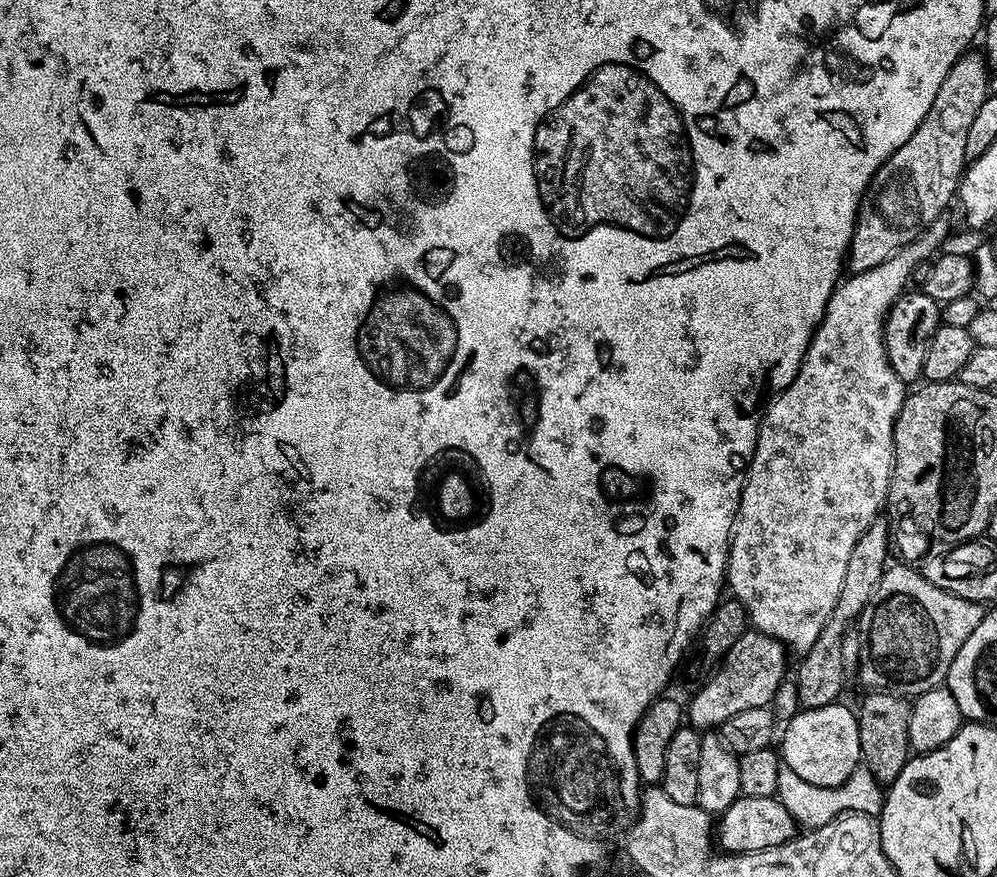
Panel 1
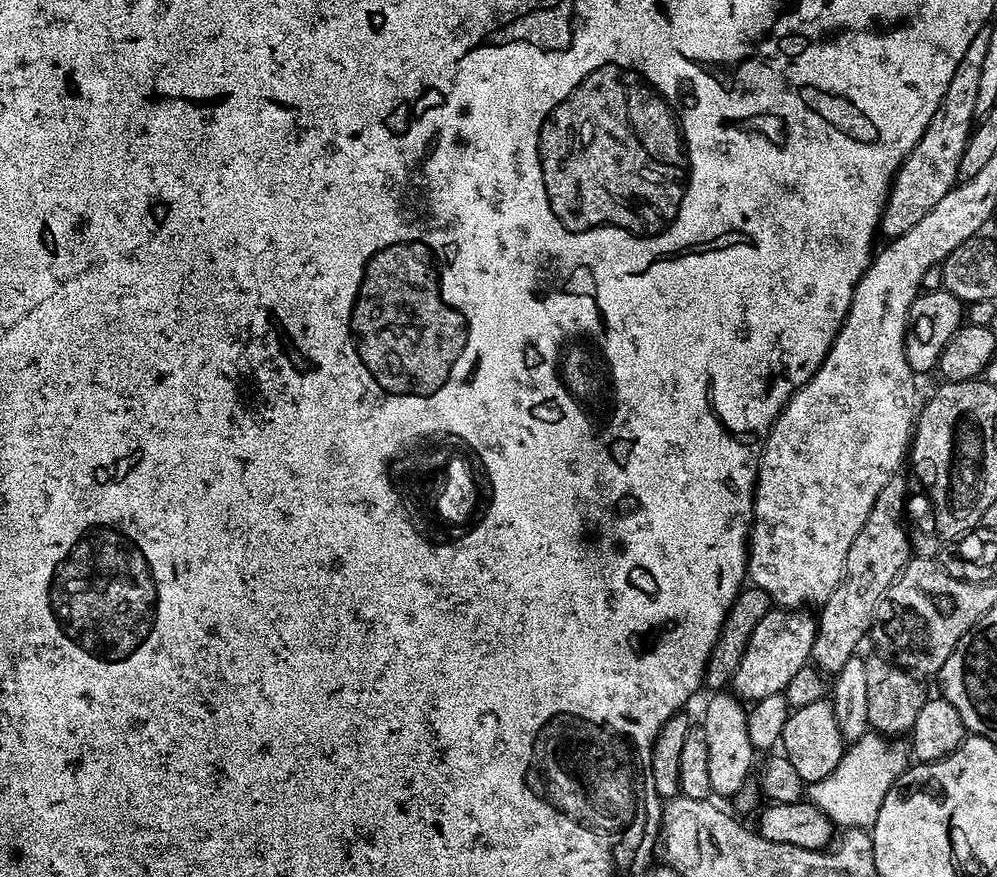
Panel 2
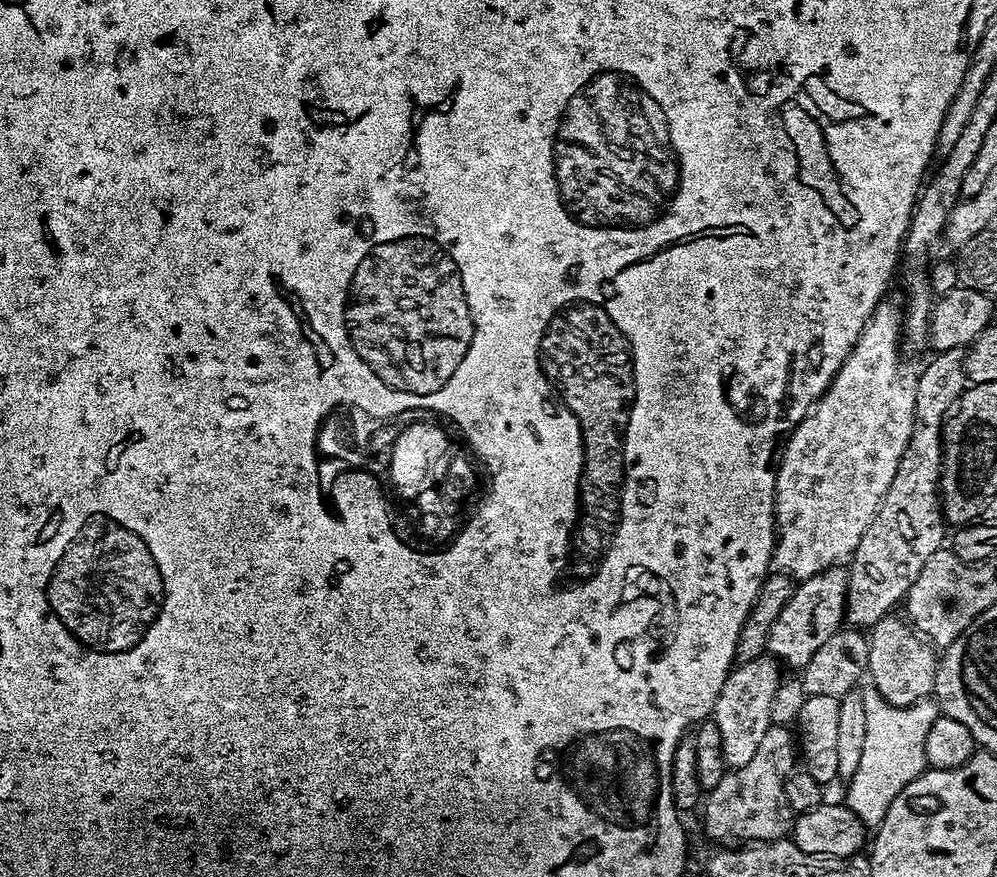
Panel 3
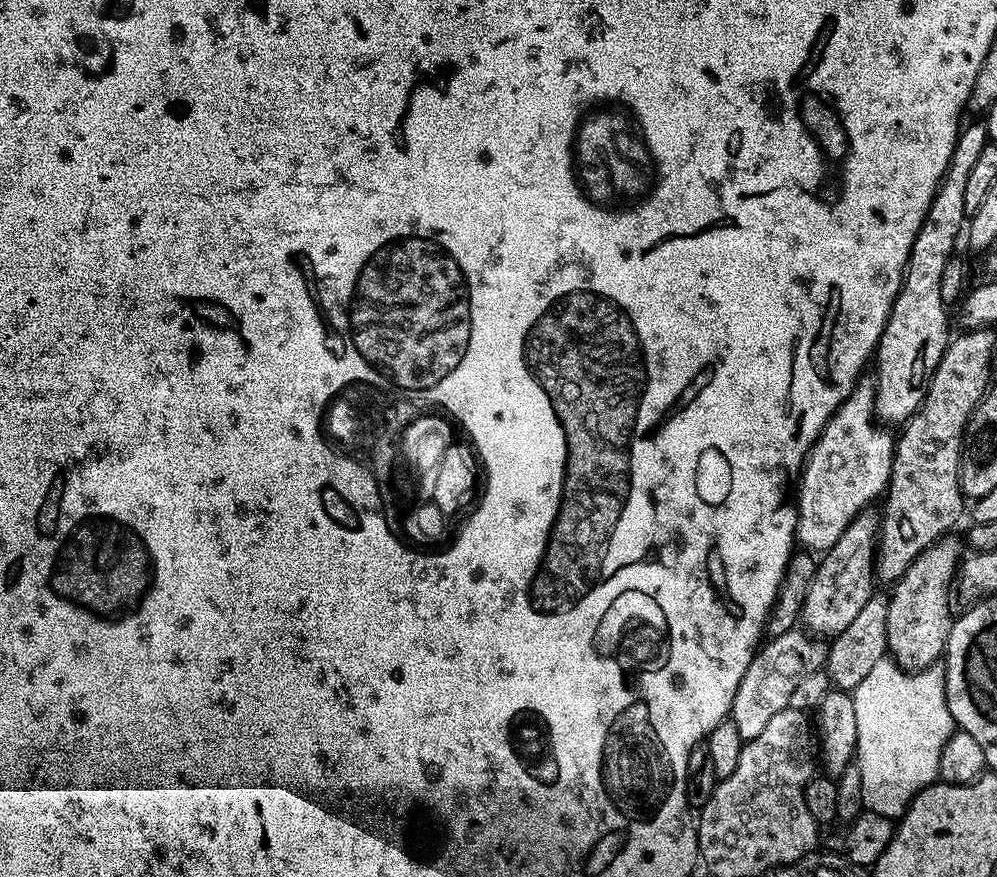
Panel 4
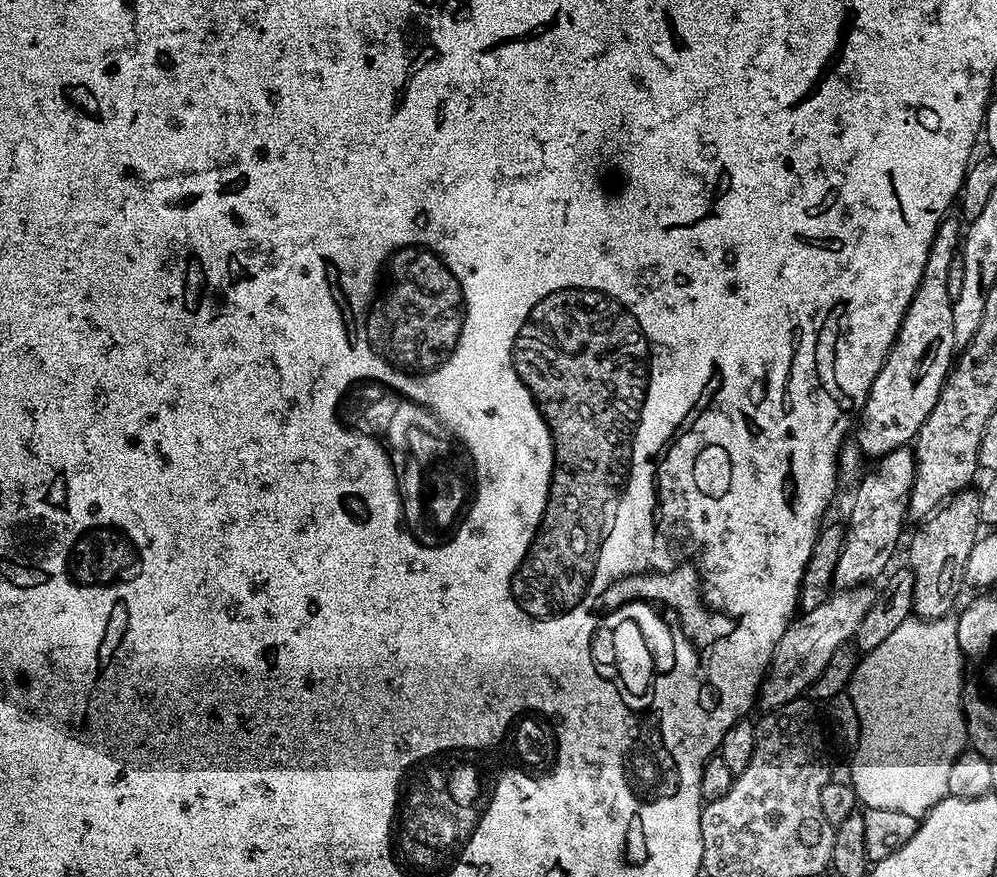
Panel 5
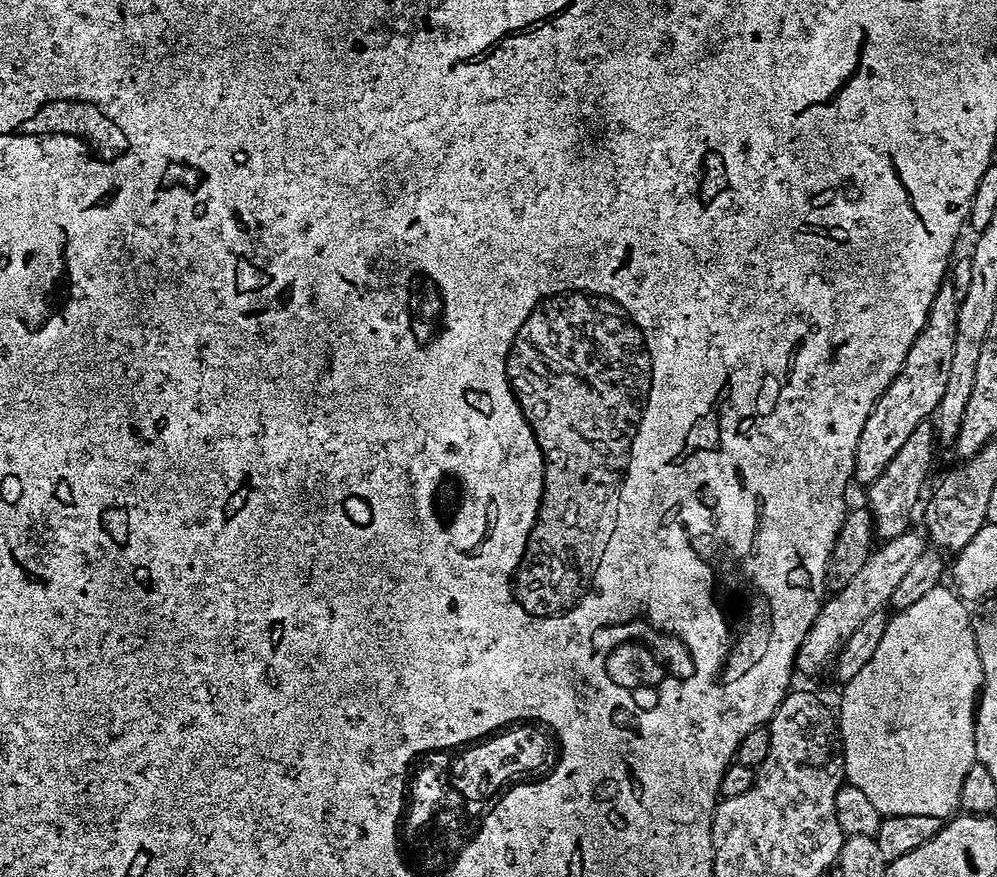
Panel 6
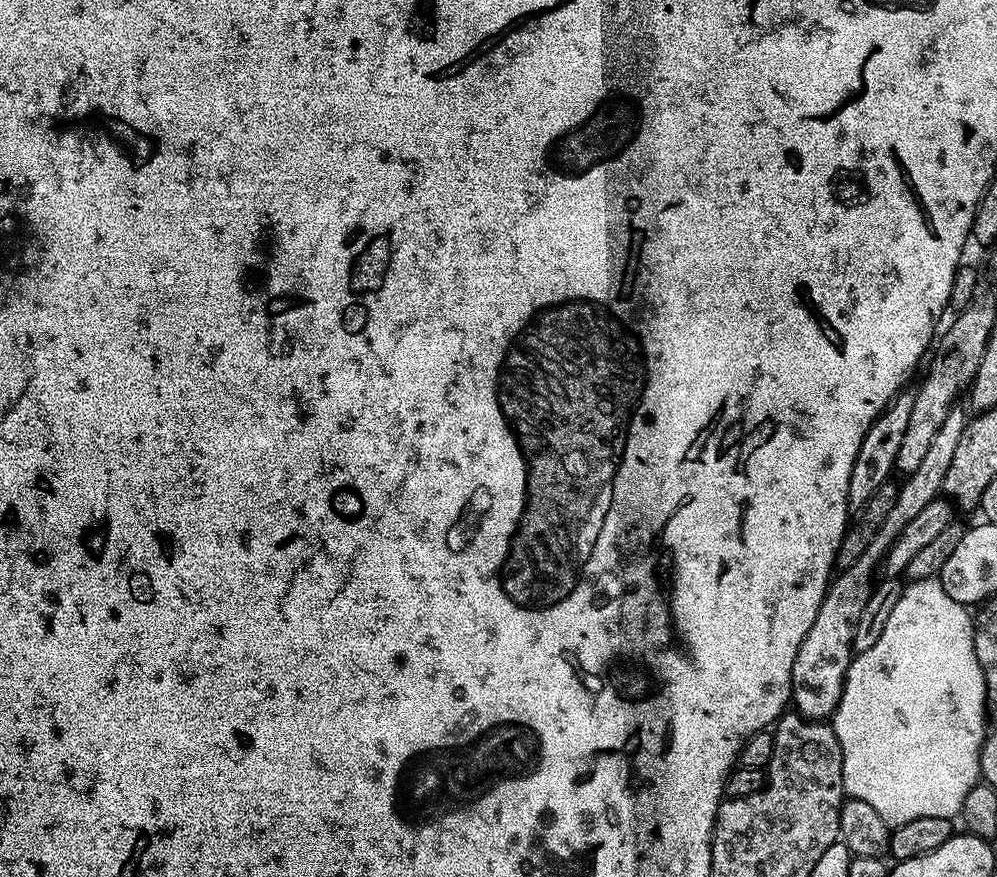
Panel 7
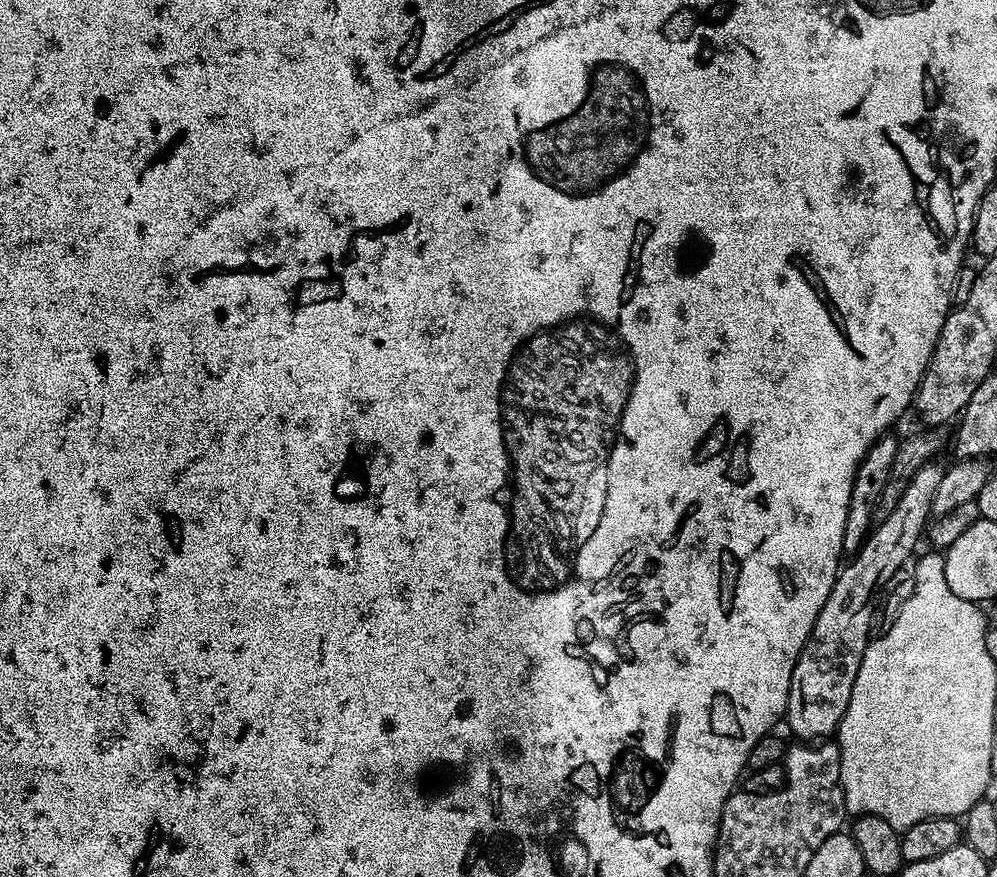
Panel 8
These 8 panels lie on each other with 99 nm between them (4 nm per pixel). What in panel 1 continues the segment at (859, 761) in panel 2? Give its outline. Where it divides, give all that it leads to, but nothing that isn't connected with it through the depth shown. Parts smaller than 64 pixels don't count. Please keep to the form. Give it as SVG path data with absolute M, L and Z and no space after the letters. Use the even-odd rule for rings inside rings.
M863 766L856 768L850 774L850 778L837 788L823 788L810 782L802 782L802 778L794 774L794 770L781 767L776 787L776 796L782 802L782 806L790 810L797 825L808 830L820 828L844 812L865 812L867 816L879 817L881 810L884 809L885 795L885 789L876 781L874 774L870 774L870 770Z

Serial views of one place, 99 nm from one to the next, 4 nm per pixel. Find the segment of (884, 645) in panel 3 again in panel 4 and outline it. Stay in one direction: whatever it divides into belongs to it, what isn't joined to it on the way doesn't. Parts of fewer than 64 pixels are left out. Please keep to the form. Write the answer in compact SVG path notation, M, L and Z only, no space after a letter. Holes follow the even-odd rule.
M941 538L935 544L930 545L922 554L918 554L918 558L914 558L914 562L910 562L906 574L902 574L902 578L891 585L888 596L888 613L886 614L888 652L891 659L895 660L896 665L906 672L918 672L933 667L943 657L944 647L948 644L948 632L952 628L954 619L952 591L962 559L960 544L952 539Z

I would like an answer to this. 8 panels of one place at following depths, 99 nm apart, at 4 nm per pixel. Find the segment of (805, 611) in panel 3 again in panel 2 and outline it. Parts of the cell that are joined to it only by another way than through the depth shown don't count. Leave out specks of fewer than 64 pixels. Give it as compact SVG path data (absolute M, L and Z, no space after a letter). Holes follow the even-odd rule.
M776 606L766 614L766 618L762 618L762 622L758 622L758 626L754 626L746 654L742 654L730 685L731 691L741 701L755 702L783 693L794 674L809 667L818 620L808 612L811 611L785 610Z

